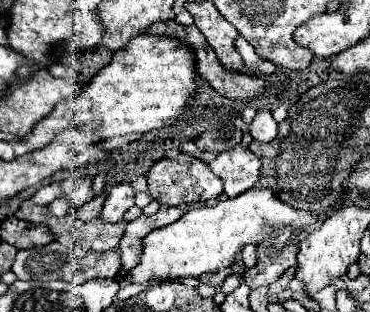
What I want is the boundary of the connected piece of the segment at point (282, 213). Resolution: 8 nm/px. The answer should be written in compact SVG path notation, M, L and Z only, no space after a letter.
M250 188L242 196L220 200L216 206L190 208L180 220L152 230L142 240L142 256L136 268L126 274L128 284L148 284L152 280L182 280L182 278L200 278L202 274L212 274L222 268L228 268L236 262L236 256L246 244L260 244L270 226L280 226L280 236L272 242L276 250L282 246L294 230L308 230L320 218L308 210L294 210L292 206L280 202L268 188Z

